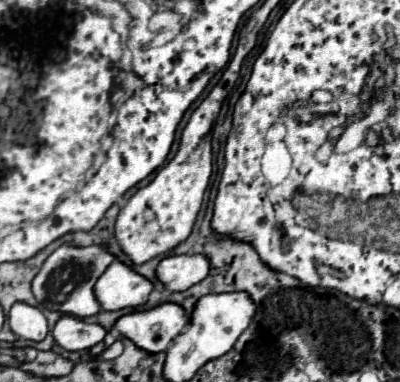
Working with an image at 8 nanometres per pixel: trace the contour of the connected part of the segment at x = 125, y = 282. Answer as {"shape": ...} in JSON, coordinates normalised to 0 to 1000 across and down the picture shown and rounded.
{"shape":[[[285,681],[240,738],[240,780],[260,812],[335,806],[370,791],[385,743],[330,707],[320,691]]]}

